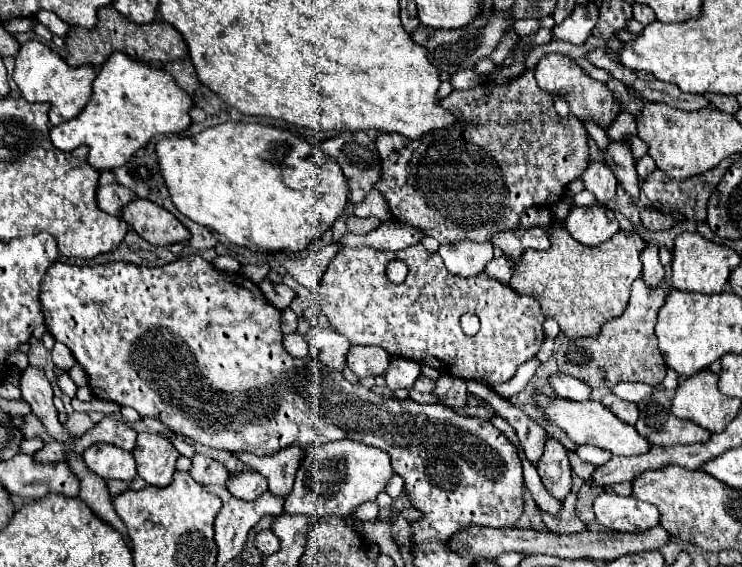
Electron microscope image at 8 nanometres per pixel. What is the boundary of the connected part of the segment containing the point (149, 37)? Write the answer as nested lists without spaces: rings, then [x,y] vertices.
[[[112,5],[98,9],[98,23],[92,31],[82,29],[82,27],[72,27],[64,41],[66,41],[66,49],[68,49],[66,63],[72,67],[102,65],[106,61],[106,57],[110,57],[114,51],[120,51],[142,63],[150,63],[150,61],[174,63],[174,61],[188,57],[188,47],[186,47],[182,35],[170,23],[156,19],[152,23],[138,25],[138,23],[128,21],[124,15],[120,15]]]

